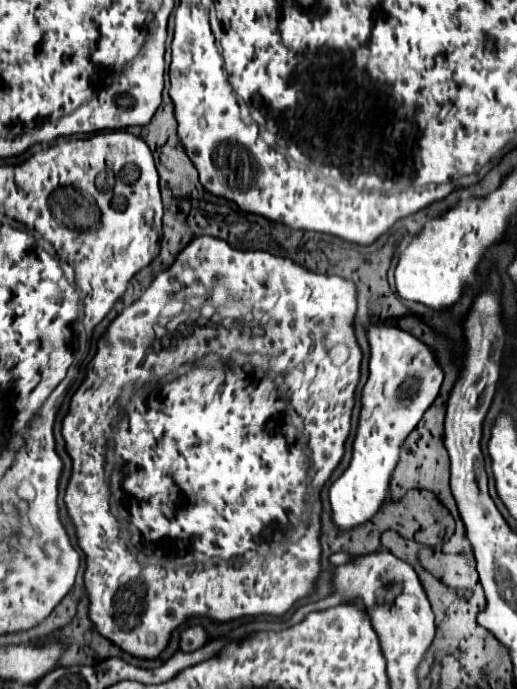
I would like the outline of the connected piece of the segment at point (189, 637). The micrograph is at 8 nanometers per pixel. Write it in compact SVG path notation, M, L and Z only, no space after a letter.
M189 626L181 632L179 648L183 652L193 652L207 642L207 630L203 626Z

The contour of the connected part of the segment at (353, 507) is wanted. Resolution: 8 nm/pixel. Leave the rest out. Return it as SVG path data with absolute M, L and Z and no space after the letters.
M369 324L365 334L371 346L369 378L361 390L361 412L357 436L353 440L353 458L347 470L329 488L331 520L343 532L365 524L385 504L391 476L399 464L401 446L437 398L443 382L443 370L433 352L413 334L389 324Z

